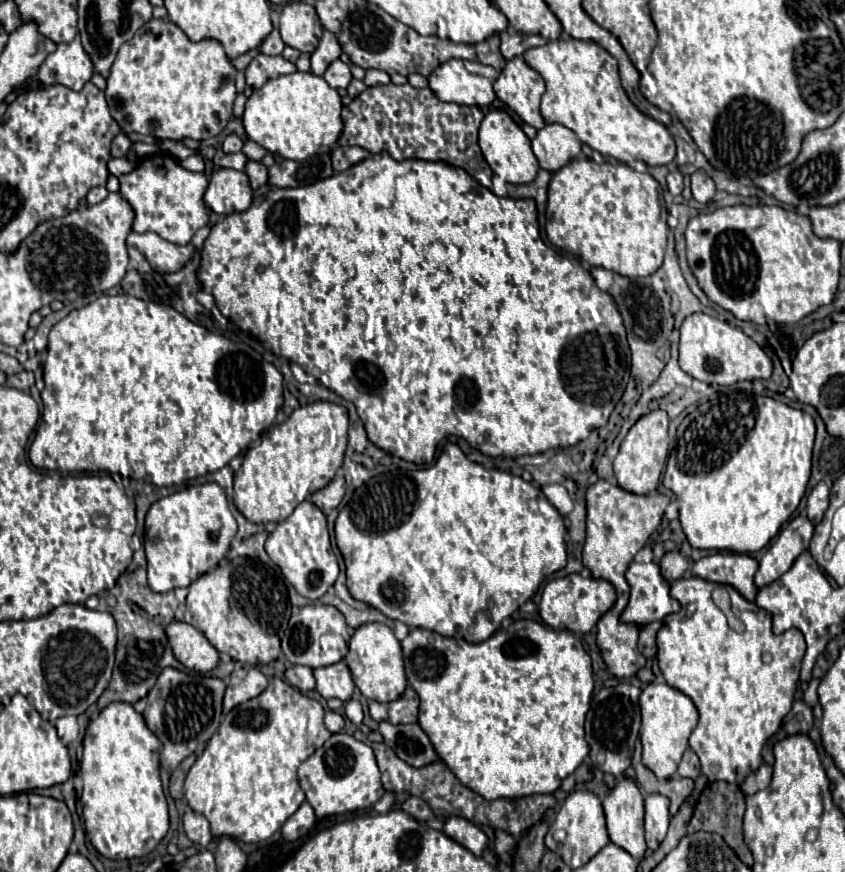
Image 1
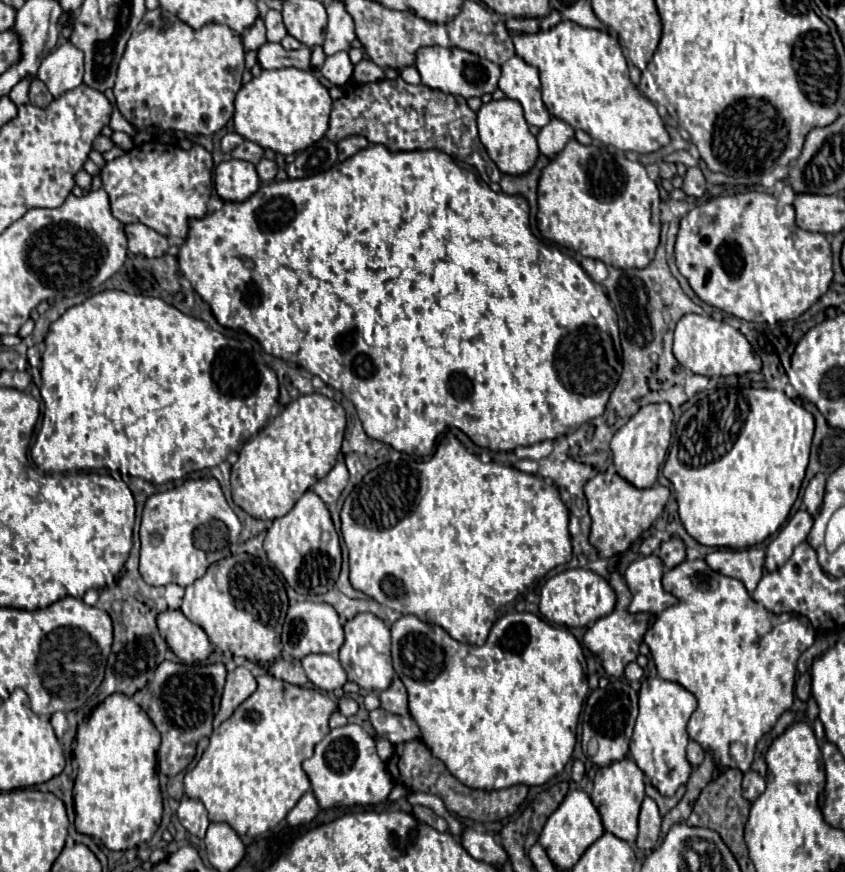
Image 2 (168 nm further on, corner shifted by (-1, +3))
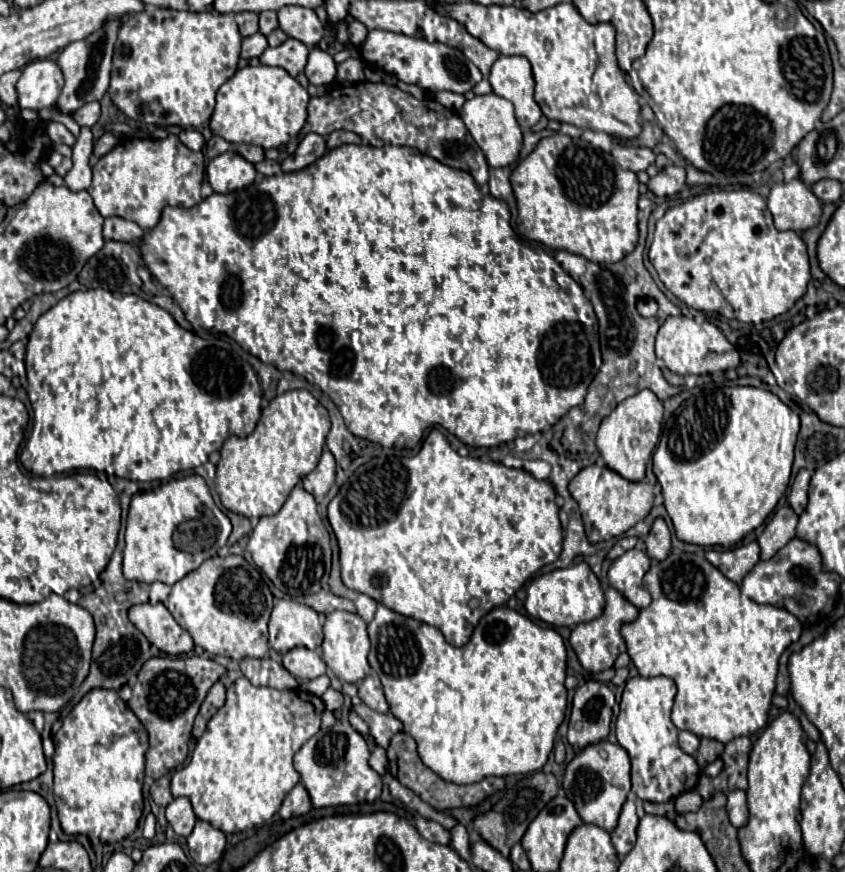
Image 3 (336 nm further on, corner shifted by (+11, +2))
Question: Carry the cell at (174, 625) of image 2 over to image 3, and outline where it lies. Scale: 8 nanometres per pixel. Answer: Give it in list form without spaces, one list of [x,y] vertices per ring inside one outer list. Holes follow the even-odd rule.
[[[134,605],[130,609],[130,621],[148,637],[148,641],[166,655],[188,655],[194,649],[194,641],[188,631],[184,631],[170,611],[158,605]]]

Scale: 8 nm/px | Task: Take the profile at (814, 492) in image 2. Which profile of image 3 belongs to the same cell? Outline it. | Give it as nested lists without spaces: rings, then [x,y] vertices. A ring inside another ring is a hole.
[[[802,469],[790,487],[788,503],[794,509],[794,513],[798,513],[798,515],[806,509],[806,503],[808,503],[808,483],[810,483],[810,473],[806,469]]]

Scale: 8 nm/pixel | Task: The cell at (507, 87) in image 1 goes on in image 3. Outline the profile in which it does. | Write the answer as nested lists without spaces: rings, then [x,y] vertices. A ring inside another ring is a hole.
[[[500,55],[490,69],[488,81],[496,95],[512,101],[522,129],[530,129],[540,121],[542,111],[534,101],[534,79],[526,57]]]

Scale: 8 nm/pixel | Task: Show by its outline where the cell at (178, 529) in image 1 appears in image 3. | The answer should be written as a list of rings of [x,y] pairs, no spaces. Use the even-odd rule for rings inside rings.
[[[200,475],[170,479],[152,491],[140,491],[130,503],[123,575],[138,583],[162,581],[166,585],[174,585],[202,561],[214,557],[218,549],[226,545],[230,531],[230,519],[214,505],[210,489]]]

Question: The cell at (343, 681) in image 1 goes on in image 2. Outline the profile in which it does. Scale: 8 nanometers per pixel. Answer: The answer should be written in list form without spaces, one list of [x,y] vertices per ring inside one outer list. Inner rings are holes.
[[[308,654],[302,658],[302,668],[308,680],[324,692],[342,688],[348,680],[340,660],[332,658],[330,654]]]

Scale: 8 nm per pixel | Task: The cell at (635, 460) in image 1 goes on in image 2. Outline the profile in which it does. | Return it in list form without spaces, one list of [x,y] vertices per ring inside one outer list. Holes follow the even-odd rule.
[[[658,402],[658,404],[648,404],[642,406],[612,438],[610,448],[614,454],[614,466],[616,472],[628,480],[630,484],[634,484],[636,488],[650,488],[652,484],[656,484],[658,478],[658,470],[660,464],[666,460],[666,452],[668,452],[668,444],[670,444],[670,430],[672,430],[672,408],[666,402]]]

